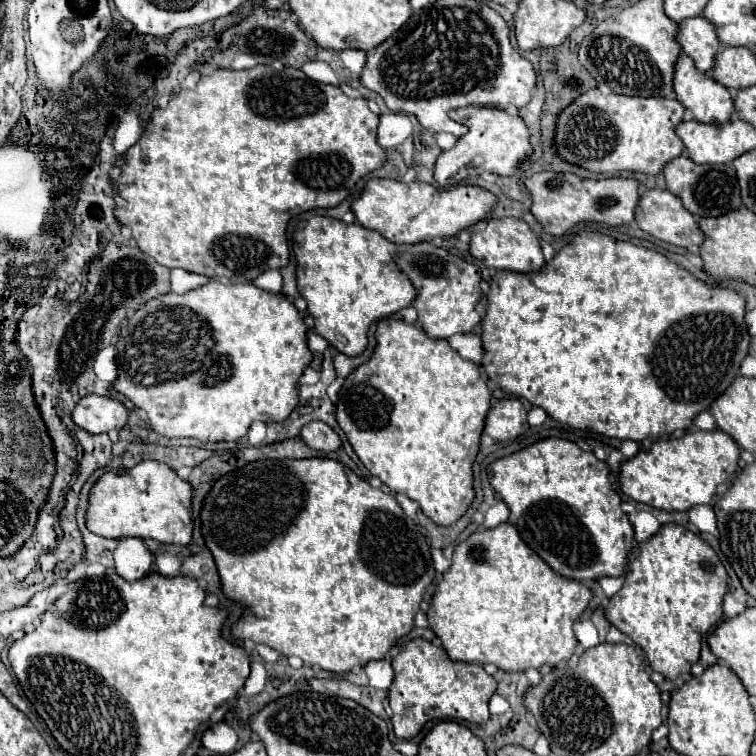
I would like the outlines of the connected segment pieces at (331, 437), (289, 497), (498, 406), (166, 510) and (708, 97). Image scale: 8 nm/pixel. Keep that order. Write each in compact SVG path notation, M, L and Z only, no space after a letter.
M322 421L308 423L302 429L302 439L308 447L312 447L316 451L324 451L324 453L332 453L332 451L338 451L342 447L342 441L336 435L336 431Z
M328 457L316 459L286 459L286 461L254 461L246 467L232 471L216 481L212 491L204 499L202 507L202 533L208 549L212 551L218 573L222 579L222 591L246 607L252 609L252 617L244 615L238 623L232 625L232 635L236 639L250 639L254 643L264 643L278 653L290 657L298 655L308 665L320 665L332 673L348 673L354 667L366 665L368 661L378 661L388 655L388 651L396 645L396 641L408 635L414 627L414 615L420 611L426 589L432 585L436 577L436 569L430 555L430 543L422 535L420 527L408 517L398 505L396 497L384 493L382 489L374 489L368 481L360 479L350 467L340 461Z
M500 399L492 405L484 433L496 441L510 441L528 429L528 409L520 399Z
M148 459L124 473L108 471L98 479L90 491L88 529L112 539L140 537L156 539L160 543L188 545L194 531L192 499L194 489L186 479L178 477L170 465Z
M680 55L674 73L674 91L678 101L700 123L726 123L734 115L730 91L710 75L700 73L688 55Z

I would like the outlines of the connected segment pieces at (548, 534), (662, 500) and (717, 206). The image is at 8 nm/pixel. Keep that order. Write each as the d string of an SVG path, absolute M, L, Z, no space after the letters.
M542 439L518 453L494 461L490 465L490 485L510 507L510 523L516 525L520 537L556 573L578 581L622 577L626 573L628 555L634 549L634 527L620 507L620 495L610 485L608 465L596 459L594 453L580 451L578 445L566 439Z
M688 431L686 435L678 439L660 439L652 441L650 445L642 445L636 457L628 459L620 467L620 489L624 495L628 495L634 501L646 503L656 509L664 511L690 511L696 505L710 505L712 497L716 495L718 485L724 481L730 481L738 471L740 461L740 449L732 437L724 431Z
M680 155L666 163L664 177L666 177L668 191L680 197L684 207L696 219L720 217L724 213L730 213L742 207L742 197L740 197L740 187L736 181L734 165L696 165L690 157Z

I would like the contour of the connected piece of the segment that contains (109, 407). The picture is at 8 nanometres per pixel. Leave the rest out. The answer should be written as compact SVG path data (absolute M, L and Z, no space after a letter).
M86 395L72 411L74 423L96 435L124 429L128 425L128 417L130 413L120 401L100 395Z

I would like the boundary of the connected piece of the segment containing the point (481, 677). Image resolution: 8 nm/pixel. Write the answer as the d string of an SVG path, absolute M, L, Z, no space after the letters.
M412 639L392 659L392 667L396 677L388 689L388 701L394 711L392 727L396 737L412 739L432 719L464 719L470 723L490 719L488 701L496 691L496 679L482 665L452 661L442 647L426 639Z

